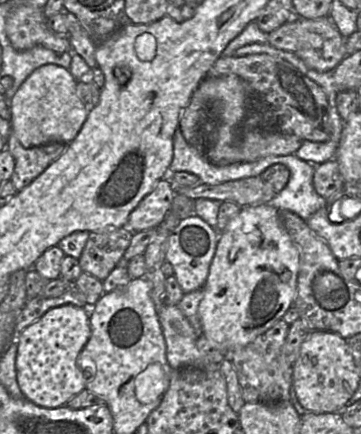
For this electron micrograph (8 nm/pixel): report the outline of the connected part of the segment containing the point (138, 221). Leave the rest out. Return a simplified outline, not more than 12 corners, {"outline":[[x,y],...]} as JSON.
{"outline":[[160,179],[131,212],[139,232],[167,216],[176,188]]}

